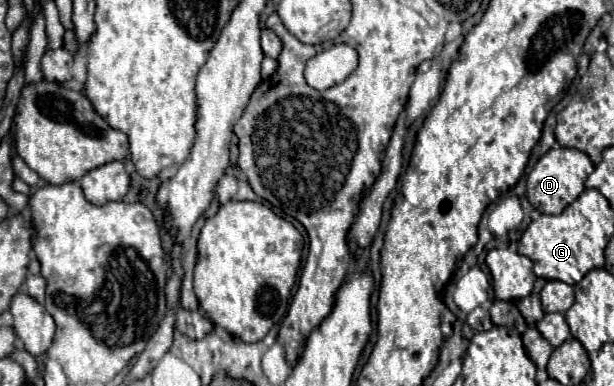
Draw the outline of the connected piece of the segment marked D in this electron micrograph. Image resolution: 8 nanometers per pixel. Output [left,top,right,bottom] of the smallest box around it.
[527,147,593,215]

